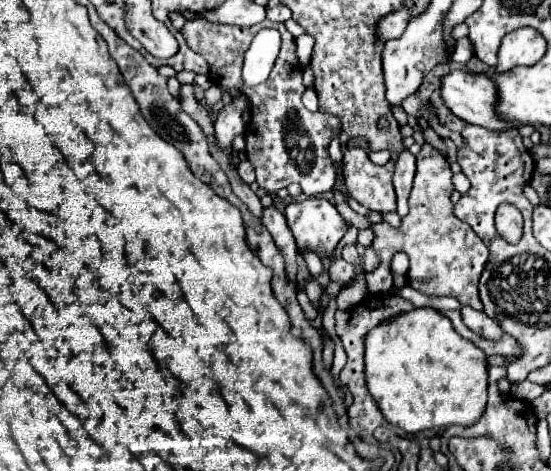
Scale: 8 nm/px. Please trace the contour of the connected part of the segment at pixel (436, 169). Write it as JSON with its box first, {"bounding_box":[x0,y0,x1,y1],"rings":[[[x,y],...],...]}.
{"bounding_box":[368,143,488,309],"rings":[[[424,143],[416,155],[416,167],[416,179],[410,193],[410,213],[402,219],[402,225],[398,229],[390,227],[386,221],[374,225],[376,237],[372,247],[378,253],[380,265],[368,275],[368,291],[382,293],[390,290],[393,286],[390,270],[393,252],[403,251],[410,257],[410,287],[428,295],[450,295],[464,305],[482,309],[478,279],[486,265],[488,249],[478,235],[452,213],[454,205],[450,193],[454,187],[450,165],[438,149]]]}

